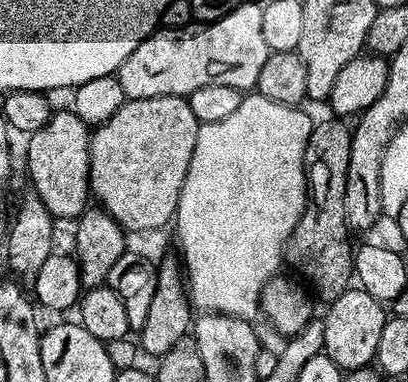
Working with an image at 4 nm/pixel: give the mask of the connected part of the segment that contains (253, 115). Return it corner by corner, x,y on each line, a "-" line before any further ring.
250,93
225,121
201,124
200,157
188,165
176,212
178,243
183,251
180,259
184,264
189,301
199,312
251,321
259,318
264,285
279,274
281,267
278,266
283,266
288,237
306,208
304,153
315,120
304,112
302,107
279,105
268,101
268,97

